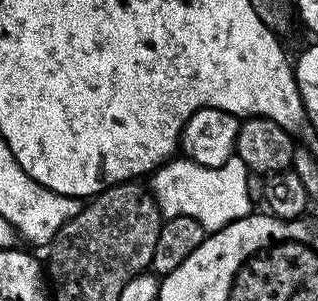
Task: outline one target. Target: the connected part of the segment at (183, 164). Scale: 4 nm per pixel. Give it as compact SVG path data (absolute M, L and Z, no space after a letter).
M237 155L221 163L221 167L201 167L195 161L172 159L155 170L149 188L164 218L197 219L203 229L214 231L224 229L237 219L251 216L253 204L246 182L248 172L247 165Z

